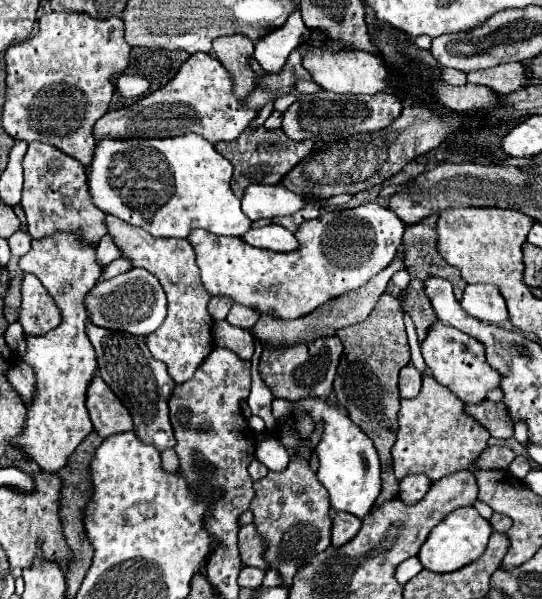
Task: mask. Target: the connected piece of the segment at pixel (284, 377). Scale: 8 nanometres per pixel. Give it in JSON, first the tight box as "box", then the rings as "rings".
{"box":[260,337,342,401],"rings":[[[324,337],[316,339],[314,343],[308,345],[298,345],[290,347],[288,351],[270,351],[266,349],[260,357],[260,377],[262,381],[270,387],[272,395],[276,399],[286,399],[286,401],[300,401],[300,399],[326,399],[332,391],[336,367],[342,355],[342,343],[340,339],[334,337]]]}

